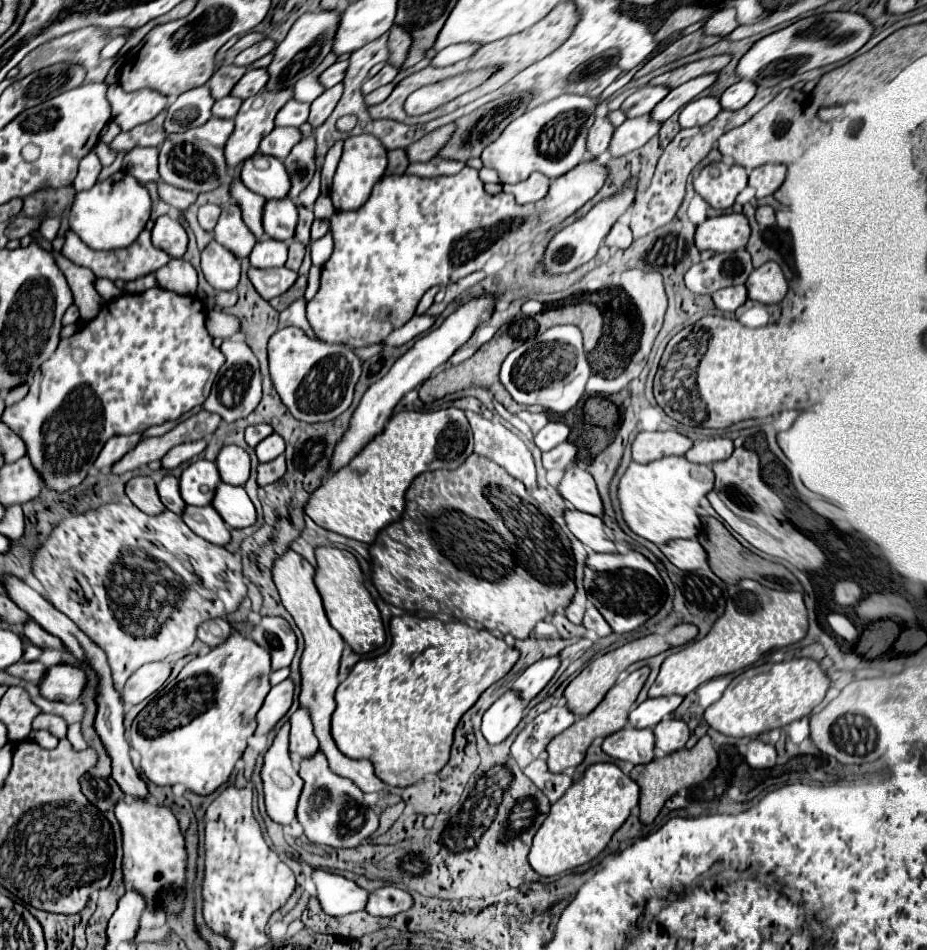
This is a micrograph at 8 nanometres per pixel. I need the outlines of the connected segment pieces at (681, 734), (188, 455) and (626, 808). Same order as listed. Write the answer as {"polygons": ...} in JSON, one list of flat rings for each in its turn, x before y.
{"polygons":[[[663,718,653,728,653,732,655,732,655,746,667,754,685,748,685,742,689,740,687,724,677,718]],[[197,440,197,442,185,442,181,446,175,446,173,450,169,450,169,454,165,454,163,458,163,468,171,470,171,468,177,468,181,462,187,462,191,460,193,456,201,454,205,450,207,442,205,440]],[[601,762,589,766,583,778,551,806,549,816,537,830,529,852,531,868,541,876,557,876,565,870,591,862,601,850,605,850,611,836,629,818,631,808,637,806,637,800,639,786,623,774,617,764]]]}

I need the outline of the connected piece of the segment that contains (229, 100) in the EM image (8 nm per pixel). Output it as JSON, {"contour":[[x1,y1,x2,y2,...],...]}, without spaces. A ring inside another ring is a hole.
{"contour":[[225,96,221,100,217,100,211,108,213,116,219,116,219,118,233,118,237,114,237,110,241,108,241,100,235,98,235,96]]}

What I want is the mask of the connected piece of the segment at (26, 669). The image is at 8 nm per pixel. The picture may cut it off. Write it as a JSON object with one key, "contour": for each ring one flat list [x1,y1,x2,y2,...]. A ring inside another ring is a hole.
{"contour":[[17,662,17,664,7,668,9,674,25,678,25,680,31,680,35,684,41,682,41,678,45,676,45,670,47,670,47,666,41,664,41,662]]}

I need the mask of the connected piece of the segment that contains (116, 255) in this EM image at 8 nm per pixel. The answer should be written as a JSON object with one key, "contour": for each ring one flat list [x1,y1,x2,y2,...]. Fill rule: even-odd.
{"contour":[[69,230,61,253,65,254,69,260,73,260,75,264,93,270,97,278,125,280,125,282,147,276,147,274,153,274,155,270,159,270,161,266,165,266,169,262,169,256,163,250,159,250,151,244,151,232,149,230,143,230,139,234,137,242,133,242,133,246,127,246,127,248,121,248,121,250,93,250,85,242,81,242,81,238,73,230]]}

